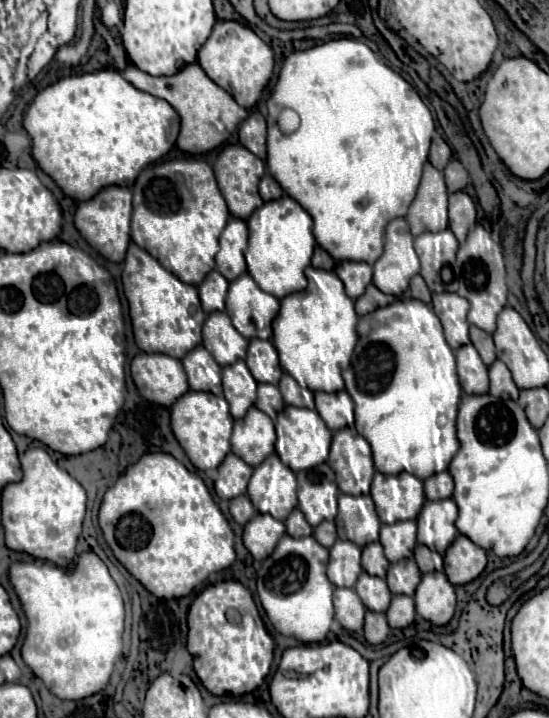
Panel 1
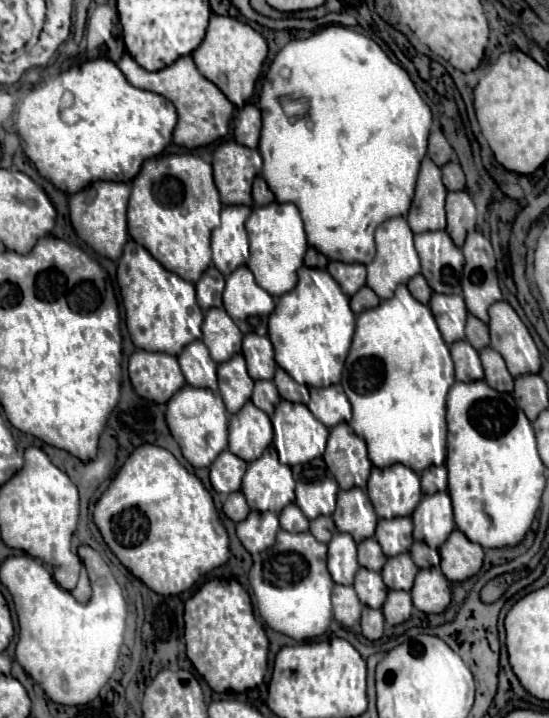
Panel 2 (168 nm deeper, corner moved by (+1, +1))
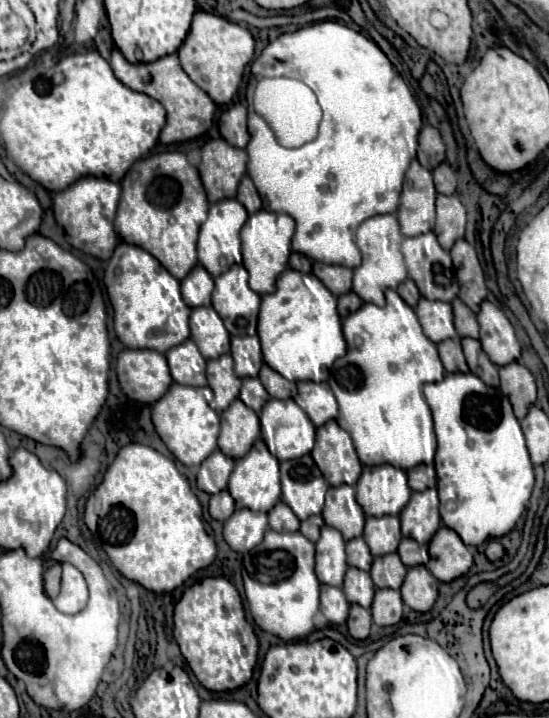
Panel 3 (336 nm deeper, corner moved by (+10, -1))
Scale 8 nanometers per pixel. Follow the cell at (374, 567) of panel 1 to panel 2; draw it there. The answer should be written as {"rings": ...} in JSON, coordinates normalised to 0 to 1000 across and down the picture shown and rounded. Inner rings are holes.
{"rings":[[[668,749],[665,755],[654,758],[654,786],[668,794],[679,797],[694,797],[698,786],[701,786],[701,772],[694,769],[694,760],[683,749]]]}

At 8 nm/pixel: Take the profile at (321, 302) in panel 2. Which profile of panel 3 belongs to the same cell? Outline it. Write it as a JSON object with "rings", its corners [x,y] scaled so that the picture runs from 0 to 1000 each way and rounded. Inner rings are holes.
{"rings":[[[528,373],[506,384],[503,404],[477,412],[470,471],[477,479],[481,504],[532,532],[590,532],[608,501],[623,499],[630,490],[612,415],[572,382],[550,382]]]}

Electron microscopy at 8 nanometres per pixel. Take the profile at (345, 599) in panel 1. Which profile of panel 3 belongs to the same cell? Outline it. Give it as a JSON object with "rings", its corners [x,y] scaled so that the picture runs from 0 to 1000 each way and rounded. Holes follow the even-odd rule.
{"rings":[[[594,816],[583,819],[583,852],[594,858],[601,869],[627,869],[634,861],[638,841],[623,825],[623,819]]]}

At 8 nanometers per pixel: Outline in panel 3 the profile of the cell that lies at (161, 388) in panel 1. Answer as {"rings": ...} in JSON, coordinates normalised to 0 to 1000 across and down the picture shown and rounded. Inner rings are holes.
{"rings":[[[226,487],[211,521],[222,546],[259,563],[281,563],[313,535],[302,496],[284,487]]]}

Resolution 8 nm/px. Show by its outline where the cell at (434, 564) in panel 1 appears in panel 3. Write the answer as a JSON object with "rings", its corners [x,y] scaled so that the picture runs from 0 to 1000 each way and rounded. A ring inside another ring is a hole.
{"rings":[[[732,749],[725,760],[725,772],[740,788],[772,787],[783,779],[780,762],[767,759],[750,749]]]}

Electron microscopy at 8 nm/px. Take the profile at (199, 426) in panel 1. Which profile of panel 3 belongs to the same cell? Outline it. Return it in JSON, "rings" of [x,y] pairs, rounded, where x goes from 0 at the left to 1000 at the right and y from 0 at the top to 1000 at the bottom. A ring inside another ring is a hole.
{"rings":[[[317,532],[306,546],[277,565],[277,588],[302,624],[321,635],[321,641],[339,649],[361,649],[379,632],[393,627],[401,579],[379,565],[364,540]]]}

